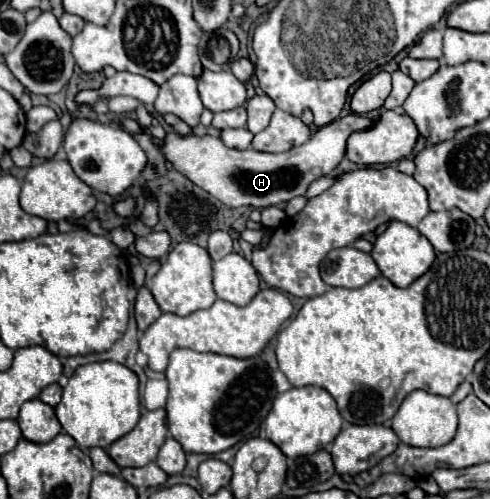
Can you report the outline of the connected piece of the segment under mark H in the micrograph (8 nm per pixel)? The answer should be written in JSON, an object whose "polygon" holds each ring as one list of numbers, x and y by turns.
{"polygon":[[345,115,341,119,335,119,333,123,317,129,311,139,299,147,293,147,285,153,263,153,255,149,229,149,219,137,181,137,181,135,167,135,165,141,157,141,161,153,173,163,177,171,181,171,185,177,189,177,195,185,203,187,207,193,217,197,221,203,229,207,241,207,241,205,253,205,257,209,269,207,269,205,281,205,293,197,305,195,307,187,319,179,319,175,331,173,347,151,347,139,355,131,367,131,375,119,363,117,363,115]]}

